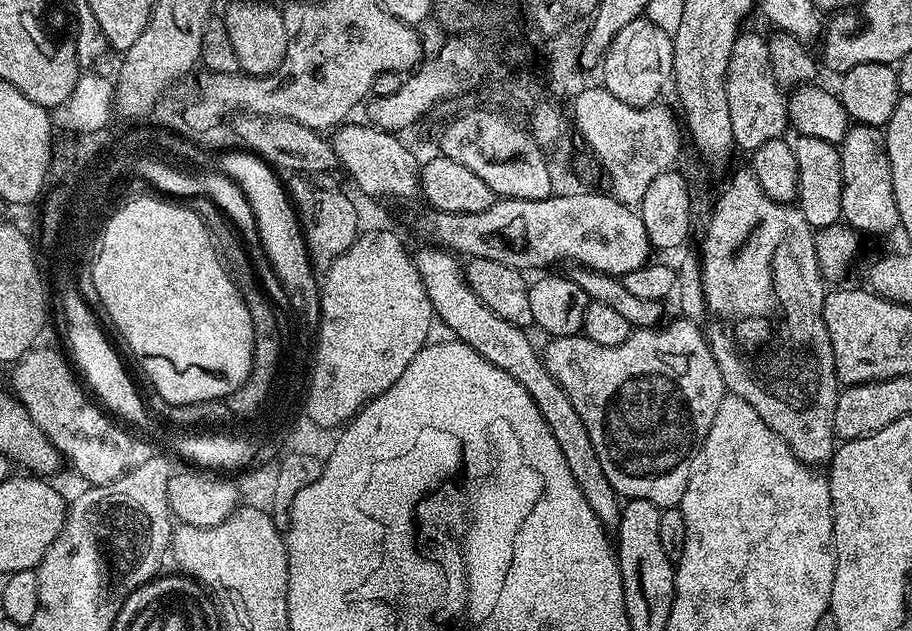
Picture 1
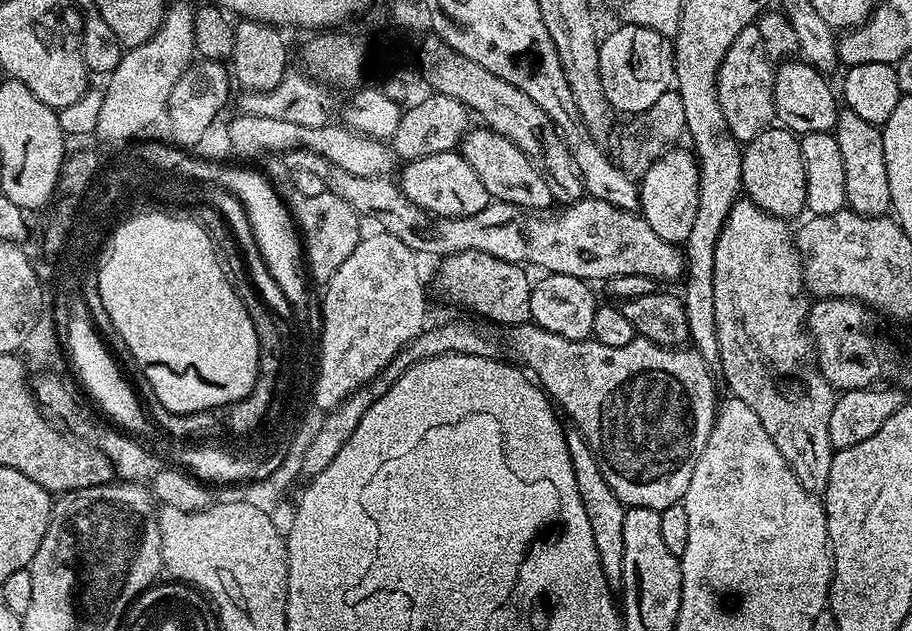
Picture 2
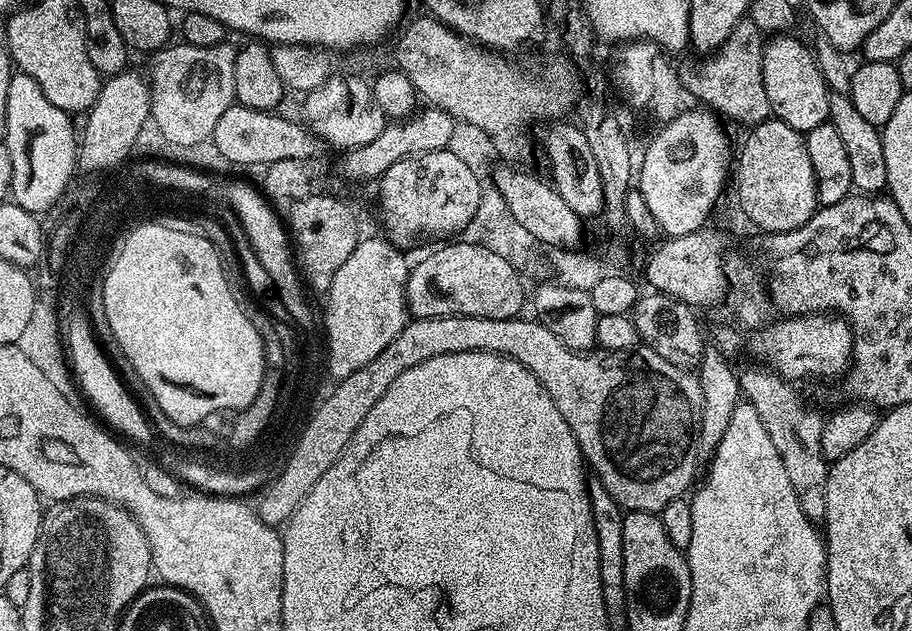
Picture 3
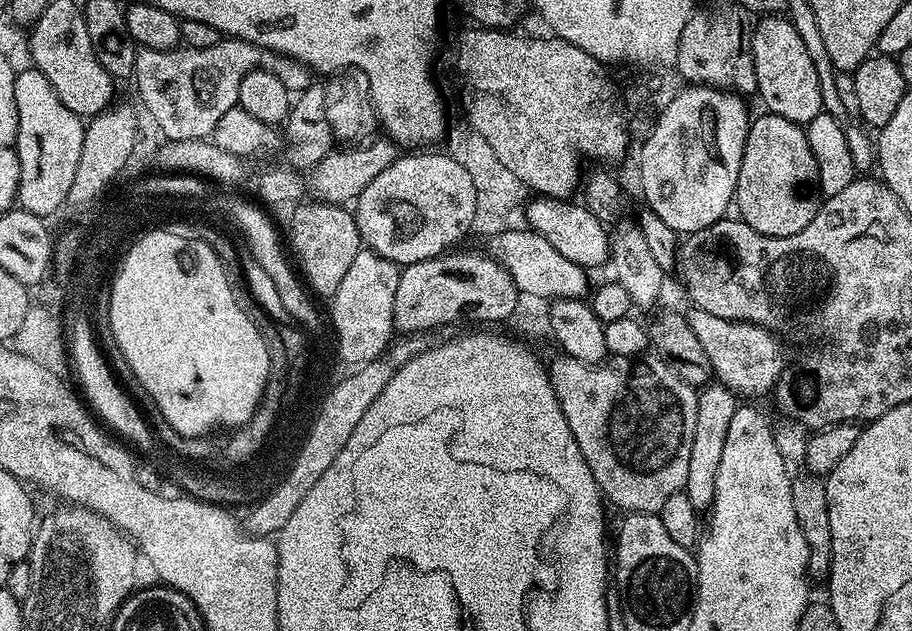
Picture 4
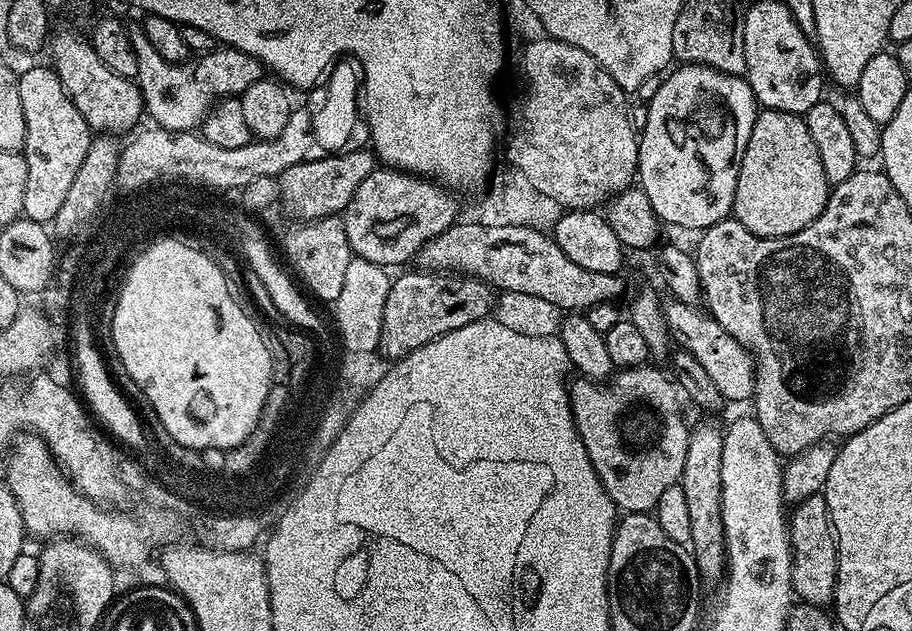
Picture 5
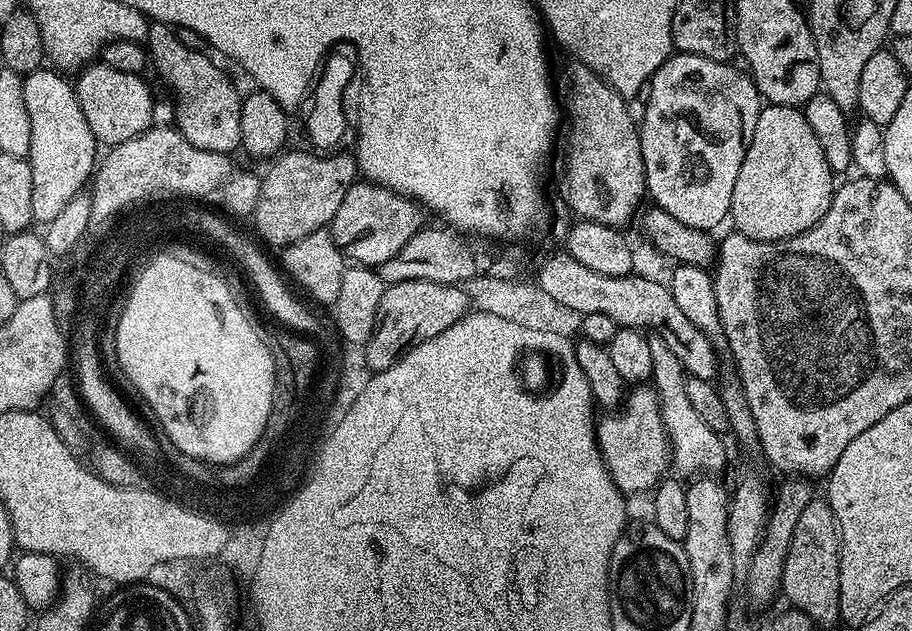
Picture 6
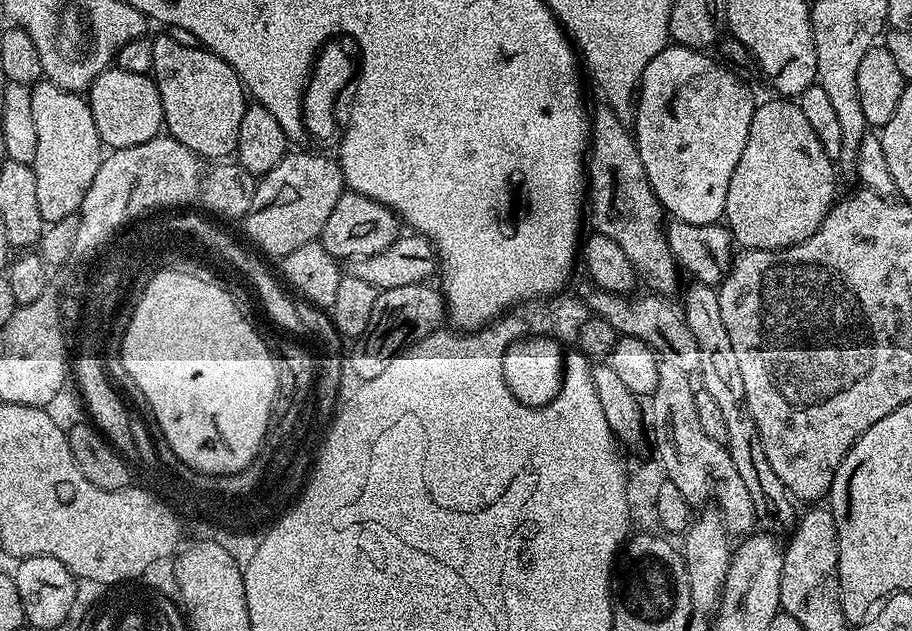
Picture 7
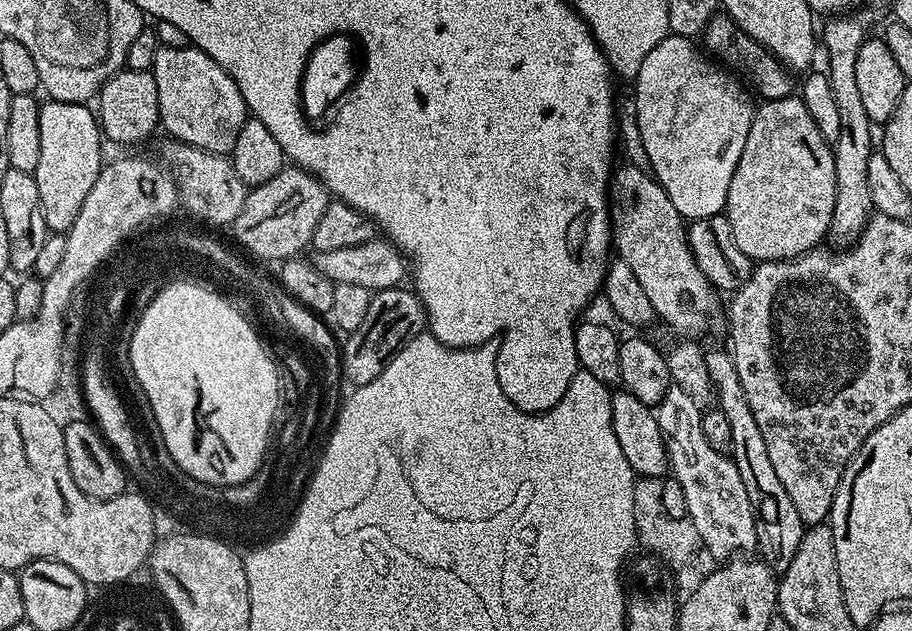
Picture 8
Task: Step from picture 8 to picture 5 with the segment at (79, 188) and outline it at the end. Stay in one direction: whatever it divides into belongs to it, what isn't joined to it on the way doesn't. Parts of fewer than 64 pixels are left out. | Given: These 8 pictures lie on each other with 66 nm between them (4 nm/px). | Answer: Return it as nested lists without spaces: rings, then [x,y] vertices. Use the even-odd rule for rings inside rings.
[[[51,67],[28,68],[19,73],[18,98],[22,98],[22,114],[26,114],[26,195],[22,202],[24,216],[29,220],[47,225],[56,219],[62,201],[74,182],[74,174],[90,150],[94,133],[86,118],[78,114],[78,106],[70,102],[62,82]]]

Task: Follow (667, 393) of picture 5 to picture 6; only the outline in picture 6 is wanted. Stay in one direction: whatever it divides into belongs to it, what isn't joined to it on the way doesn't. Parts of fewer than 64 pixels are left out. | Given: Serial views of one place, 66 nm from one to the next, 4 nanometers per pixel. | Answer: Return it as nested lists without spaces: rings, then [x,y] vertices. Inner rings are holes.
[[[636,386],[625,395],[622,403],[615,410],[604,414],[594,424],[596,444],[600,447],[600,457],[608,468],[614,486],[618,486],[625,497],[640,493],[651,493],[661,480],[665,479],[667,468],[670,468],[670,445],[668,435],[662,422],[660,400],[655,387]],[[640,432],[656,432],[656,444],[644,448]],[[624,448],[624,452],[622,449]],[[644,448],[644,449],[643,449]]]

